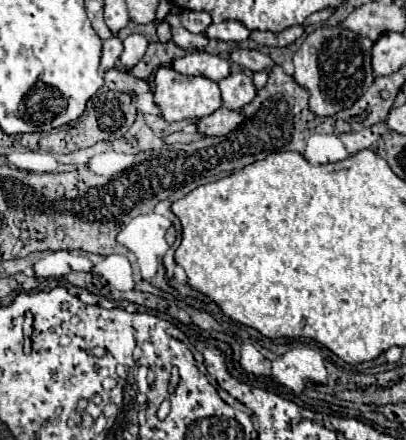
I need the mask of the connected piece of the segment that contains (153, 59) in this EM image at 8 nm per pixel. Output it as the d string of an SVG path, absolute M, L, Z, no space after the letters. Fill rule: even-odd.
M167 41L167 43L149 43L143 59L133 65L131 73L137 77L137 79L147 79L153 71L157 71L159 67L167 67L171 65L173 59L177 57L183 57L185 51L179 49L173 41Z

